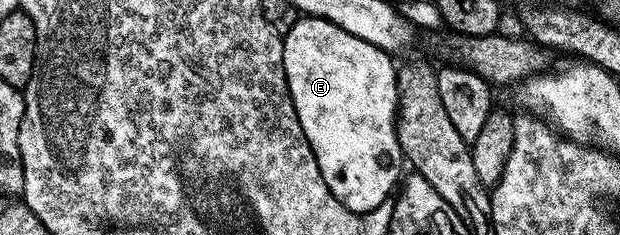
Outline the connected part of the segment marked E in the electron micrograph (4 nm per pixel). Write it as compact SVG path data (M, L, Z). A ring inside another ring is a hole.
M318 16L299 18L296 26L292 26L292 30L288 30L284 37L282 49L284 74L296 118L300 118L304 138L308 138L328 190L332 190L334 197L348 210L359 214L376 210L380 202L391 199L404 169L396 127L398 73L396 64L390 61L393 60L391 53L348 34L348 30L340 30L340 26L321 20Z

